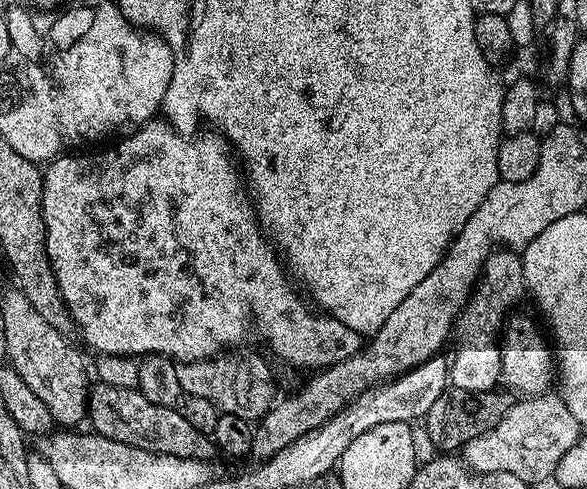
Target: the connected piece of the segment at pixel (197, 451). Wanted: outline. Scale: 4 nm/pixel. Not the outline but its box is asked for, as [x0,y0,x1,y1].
[87,385,214,461]

